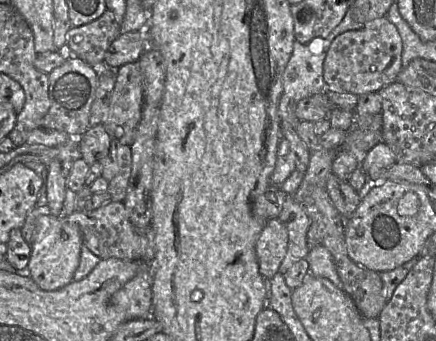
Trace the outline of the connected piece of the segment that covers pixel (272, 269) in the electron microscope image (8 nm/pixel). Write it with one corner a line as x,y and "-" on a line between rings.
278,218
268,220
255,245
259,271
263,278
270,280
279,269
288,246
288,234

